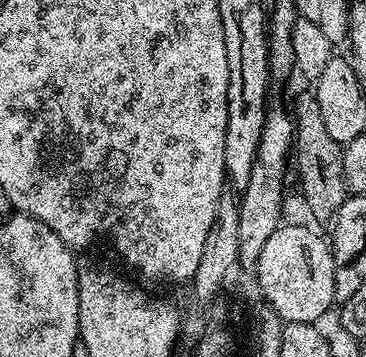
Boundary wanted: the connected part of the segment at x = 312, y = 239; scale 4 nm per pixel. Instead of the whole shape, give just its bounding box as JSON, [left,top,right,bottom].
[256,224,337,323]

